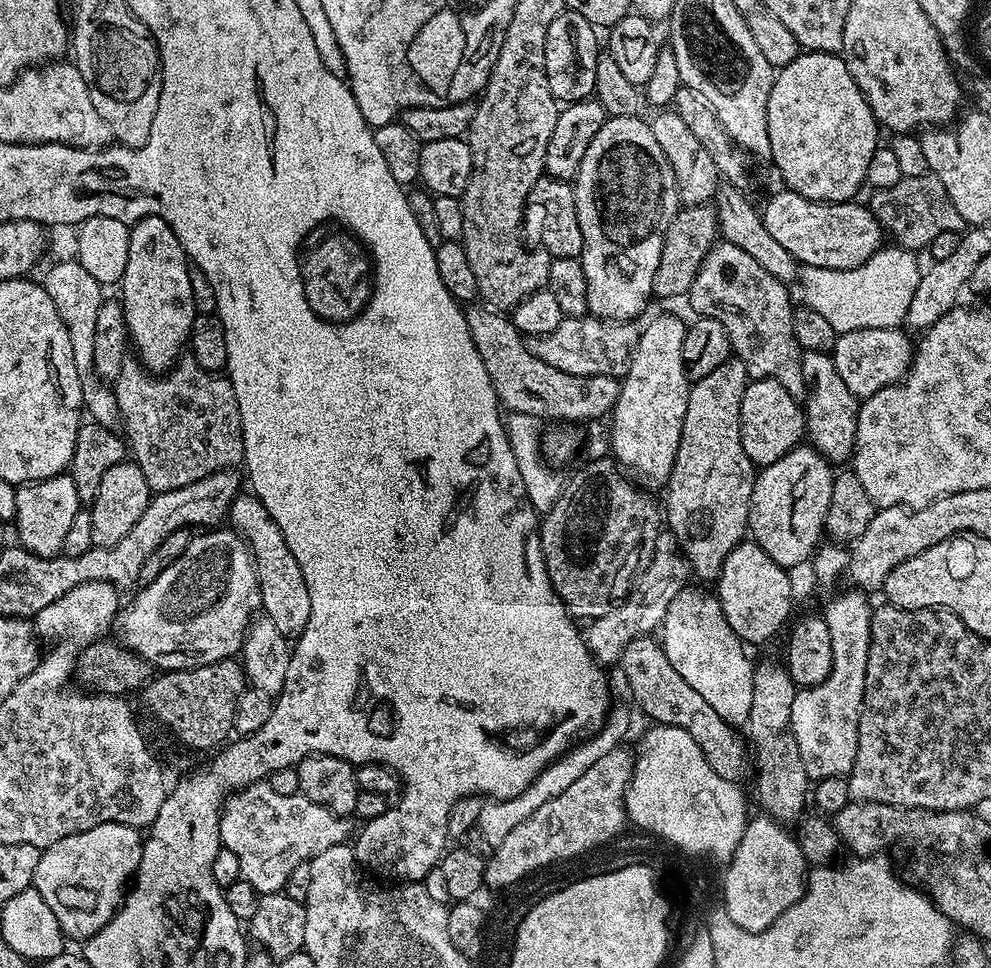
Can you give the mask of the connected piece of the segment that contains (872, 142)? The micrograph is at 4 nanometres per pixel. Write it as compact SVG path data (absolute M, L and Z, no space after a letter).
M804 50L794 58L794 62L779 69L775 73L770 102L766 106L766 122L770 130L770 160L776 163L787 191L797 192L807 200L827 200L829 204L839 204L851 201L860 184L862 188L866 166L870 166L870 158L878 146L878 125L843 55Z

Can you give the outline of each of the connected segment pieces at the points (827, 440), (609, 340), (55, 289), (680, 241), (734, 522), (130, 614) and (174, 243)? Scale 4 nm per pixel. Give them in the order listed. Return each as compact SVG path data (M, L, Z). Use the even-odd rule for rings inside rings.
M805 351L802 355L802 370L806 393L802 401L802 411L807 443L829 462L847 461L856 450L861 401L850 394L850 389L846 382L842 382L829 353Z
M591 314L586 316L569 316L558 326L558 330L550 330L545 336L533 336L530 340L532 353L542 362L575 376L615 376L623 378L628 375L630 362L634 358L634 350L638 346L640 328L631 320L599 320Z
M75 258L60 260L42 277L46 294L50 294L50 302L58 310L58 318L62 318L62 326L66 326L66 334L70 334L70 350L74 350L74 366L78 366L78 378L84 395L84 408L90 415L91 423L101 424L103 428L119 429L122 417L118 410L115 391L111 387L98 382L92 371L94 366L94 325L98 322L98 310L101 301L92 300L94 281L86 270L82 270L80 261Z
M711 203L681 207L666 230L666 238L662 242L662 258L658 258L658 270L654 270L652 294L657 301L672 300L675 296L687 297L706 254L717 243L719 230L720 221Z
M729 358L722 362L706 378L695 381L688 389L686 402L686 418L682 422L682 438L678 442L678 454L674 458L672 472L668 475L668 508L666 504L666 528L676 538L681 552L688 560L691 575L697 581L715 582L720 578L720 571L734 546L745 539L748 532L748 507L754 490L758 472L746 458L746 450L742 450L742 434L740 433L740 411L742 410L742 394L750 383L748 367L738 358Z
M228 526L193 535L182 558L166 566L154 582L143 585L139 590L141 592L133 598L129 608L128 605L121 607L120 615L114 621L114 636L125 648L139 654L153 669L166 672L210 666L214 662L233 659L243 649L244 636L254 613L260 608L260 587L252 549L239 532Z
M147 216L131 225L128 237L130 255L118 296L124 306L130 344L149 372L163 374L181 359L197 315L194 290L190 290L190 261L174 230L157 216Z

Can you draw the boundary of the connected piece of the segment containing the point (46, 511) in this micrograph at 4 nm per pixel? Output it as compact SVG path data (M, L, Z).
M70 474L51 476L45 480L35 480L33 484L22 484L16 488L16 536L19 547L36 556L59 556L64 551L66 534L74 514L82 510L74 478Z

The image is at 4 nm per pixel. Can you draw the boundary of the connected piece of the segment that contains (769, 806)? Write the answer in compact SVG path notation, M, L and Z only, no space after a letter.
M781 663L756 664L752 676L753 705L746 723L746 736L754 753L756 796L764 807L761 808L763 815L772 817L781 826L792 826L805 815L804 807L810 804L810 781L792 733L792 707L798 689Z

